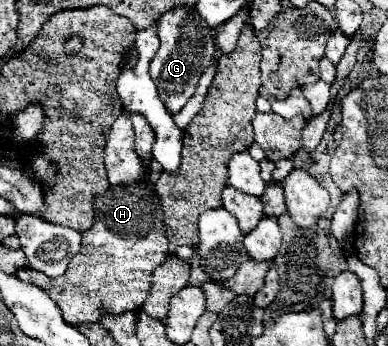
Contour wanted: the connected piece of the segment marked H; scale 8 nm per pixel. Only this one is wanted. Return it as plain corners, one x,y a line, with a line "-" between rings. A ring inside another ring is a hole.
123,185
109,189
103,197
95,199
95,205
95,223
83,233
81,249
61,277
53,279
31,267
17,273
21,281
45,289
59,305
63,319
71,325
81,325
85,321
95,323
101,315
101,307
113,313
141,309
151,291
153,271
169,255
161,201
149,185

